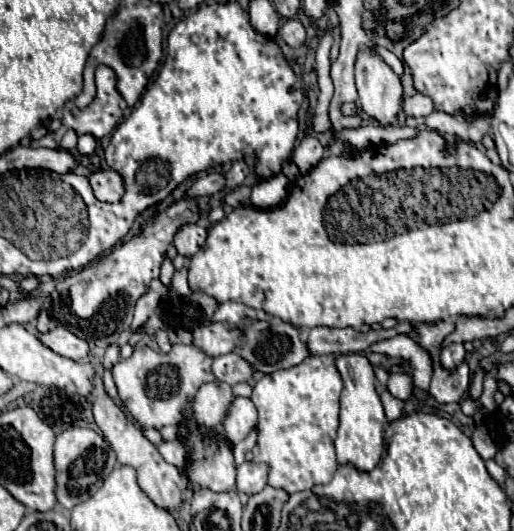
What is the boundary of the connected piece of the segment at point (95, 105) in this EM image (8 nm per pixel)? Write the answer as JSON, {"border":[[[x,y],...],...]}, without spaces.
{"border":[[[99,65],[99,67],[97,67],[97,71],[95,71],[95,81],[97,81],[97,97],[95,97],[95,101],[93,101],[85,111],[77,109],[73,103],[67,103],[67,105],[63,107],[63,117],[61,117],[61,127],[59,127],[59,131],[49,133],[49,135],[45,135],[45,137],[39,139],[39,141],[31,141],[29,147],[49,147],[49,149],[57,149],[59,143],[61,143],[61,137],[67,133],[67,129],[73,129],[77,135],[93,135],[95,139],[101,139],[101,137],[109,135],[109,133],[119,125],[119,121],[121,121],[121,117],[123,117],[123,109],[121,109],[123,97],[121,97],[119,89],[117,89],[117,75],[115,75],[115,71],[109,69],[107,65]]]}

